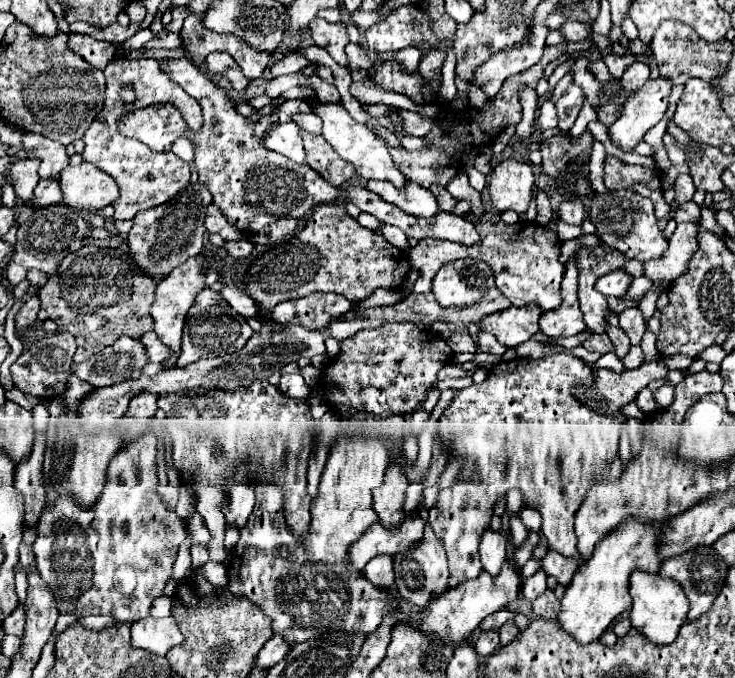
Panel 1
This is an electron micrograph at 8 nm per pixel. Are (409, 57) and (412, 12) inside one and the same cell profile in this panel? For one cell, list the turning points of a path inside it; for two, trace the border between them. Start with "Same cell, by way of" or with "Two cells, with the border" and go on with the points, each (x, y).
Two cells, with the border (377, 53), (400, 51), (408, 47), (419, 46)

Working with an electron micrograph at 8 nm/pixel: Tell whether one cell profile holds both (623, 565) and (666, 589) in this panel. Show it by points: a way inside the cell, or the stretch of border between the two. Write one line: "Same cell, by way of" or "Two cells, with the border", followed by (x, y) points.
Two cells, with the border (630, 610), (632, 606), (632, 598), (629, 594), (631, 574), (636, 569), (641, 569), (642, 571), (650, 572), (653, 574), (658, 573)

